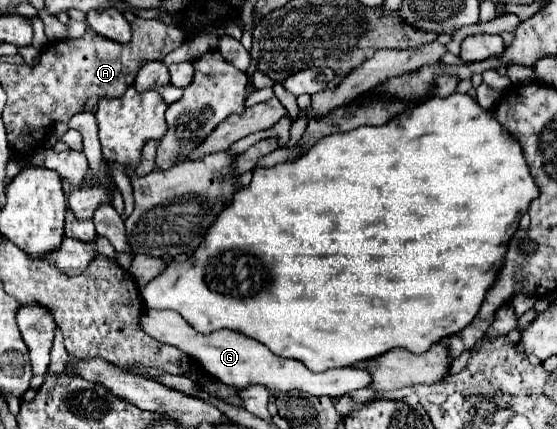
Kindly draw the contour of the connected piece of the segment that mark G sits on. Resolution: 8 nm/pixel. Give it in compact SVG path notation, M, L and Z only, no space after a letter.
M145 309L145 313L141 313L141 327L145 327L145 333L149 337L181 349L181 351L189 353L189 357L197 357L201 361L203 369L211 377L217 377L221 383L237 387L237 389L243 389L251 383L259 383L259 385L267 387L271 395L289 393L289 391L297 389L297 391L303 391L303 393L309 393L309 395L315 395L315 397L321 397L321 395L341 397L341 395L347 395L351 391L357 391L357 389L363 389L363 387L371 385L371 375L363 367L339 367L339 369L313 373L301 361L277 357L275 353L271 353L259 341L253 341L253 339L249 339L249 337L245 337L237 331L219 329L219 331L213 331L213 333L207 333L207 335L197 333L175 311Z

